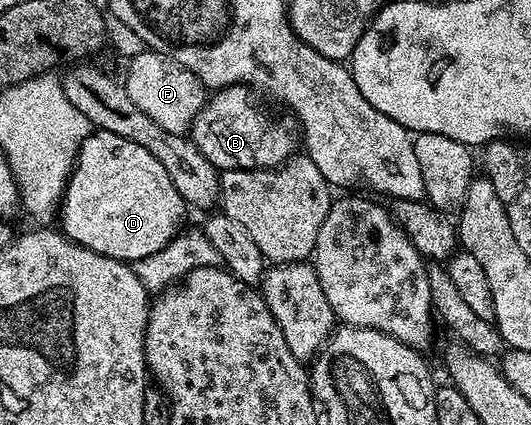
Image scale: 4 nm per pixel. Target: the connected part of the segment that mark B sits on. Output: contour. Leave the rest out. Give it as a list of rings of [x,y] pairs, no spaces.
[[[223,86],[221,90],[215,91],[205,101],[204,106],[198,112],[198,116],[192,122],[190,137],[193,144],[214,164],[217,170],[275,170],[277,166],[284,165],[289,158],[293,157],[295,146],[298,146],[298,126],[291,117],[275,118],[267,114],[259,106],[257,95],[249,90],[247,86]]]

